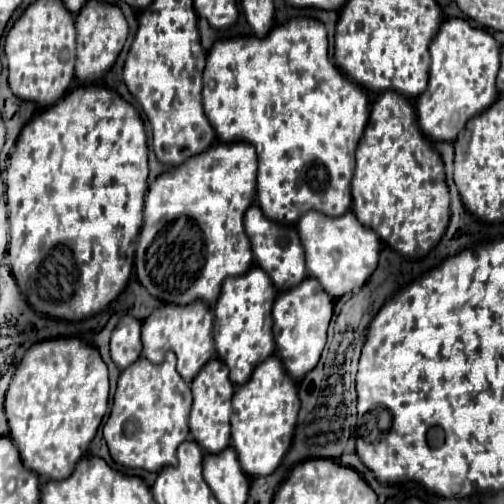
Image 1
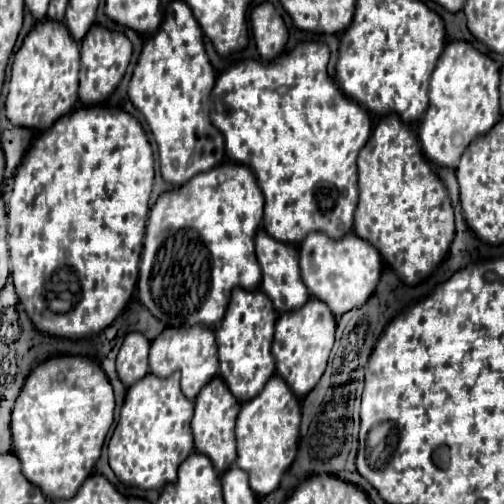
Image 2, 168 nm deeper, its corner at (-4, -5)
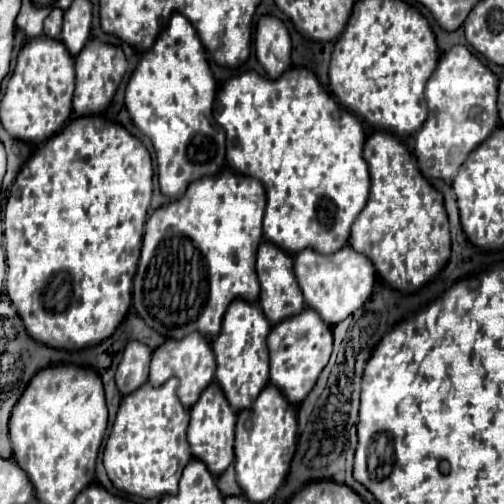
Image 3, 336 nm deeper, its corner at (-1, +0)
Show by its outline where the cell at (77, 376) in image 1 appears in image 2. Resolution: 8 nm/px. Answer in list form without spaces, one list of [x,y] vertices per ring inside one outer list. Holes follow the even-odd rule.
[[[58,355],[36,365],[26,377],[26,383],[12,411],[14,455],[22,463],[24,477],[30,483],[38,485],[42,493],[52,499],[70,499],[72,495],[76,495],[82,481],[92,473],[112,421],[114,421],[112,385],[96,361],[82,355]]]

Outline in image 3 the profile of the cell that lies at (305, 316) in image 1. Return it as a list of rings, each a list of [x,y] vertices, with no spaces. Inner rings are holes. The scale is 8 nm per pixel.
[[[305,308],[297,318],[287,318],[285,322],[271,328],[271,334],[267,338],[269,348],[269,364],[271,364],[271,378],[269,382],[277,386],[285,398],[297,406],[305,400],[309,390],[315,386],[321,370],[327,366],[333,346],[333,334],[331,328],[313,314],[313,310]]]

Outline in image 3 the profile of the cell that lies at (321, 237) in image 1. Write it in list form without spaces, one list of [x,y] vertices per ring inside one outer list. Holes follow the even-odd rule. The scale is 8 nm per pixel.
[[[351,246],[341,248],[337,254],[331,254],[329,258],[325,258],[323,254],[313,254],[313,250],[303,250],[293,260],[295,278],[303,292],[305,304],[311,310],[315,310],[329,326],[335,326],[353,312],[357,312],[373,292],[377,278],[373,264],[363,254],[357,254]]]

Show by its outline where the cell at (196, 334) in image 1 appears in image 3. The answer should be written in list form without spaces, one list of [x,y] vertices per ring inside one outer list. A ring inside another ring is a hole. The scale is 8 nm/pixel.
[[[189,334],[189,338],[183,338],[181,342],[173,342],[167,340],[163,346],[159,346],[153,352],[153,360],[151,360],[151,374],[149,374],[149,384],[151,386],[161,386],[165,384],[169,378],[179,378],[181,386],[177,390],[177,396],[181,400],[181,404],[185,408],[191,408],[201,392],[213,382],[215,378],[215,358],[213,358],[213,350],[209,346],[209,342],[201,336],[201,334]]]

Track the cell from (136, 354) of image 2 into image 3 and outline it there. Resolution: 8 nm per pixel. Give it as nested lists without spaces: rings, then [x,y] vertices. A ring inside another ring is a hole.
[[[129,342],[123,358],[119,362],[115,380],[121,396],[133,394],[139,386],[143,386],[149,378],[149,362],[153,350],[141,342]]]

